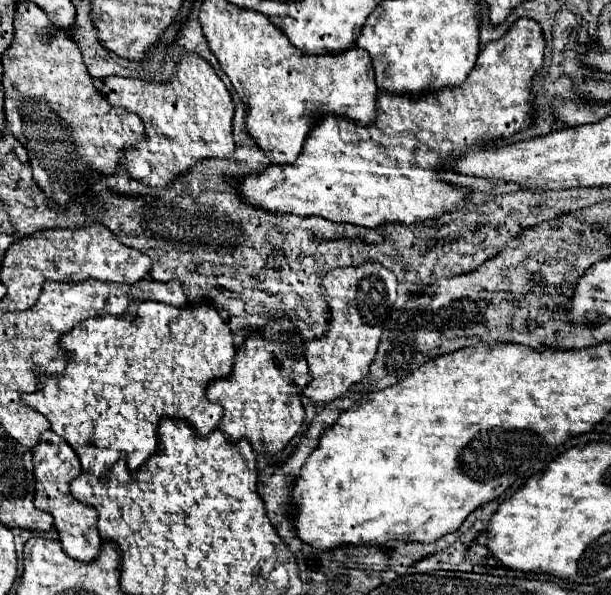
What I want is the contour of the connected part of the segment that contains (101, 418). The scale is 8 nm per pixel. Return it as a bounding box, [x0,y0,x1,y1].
[23,301,235,479]

